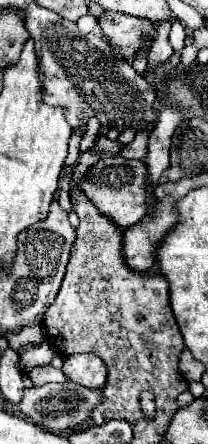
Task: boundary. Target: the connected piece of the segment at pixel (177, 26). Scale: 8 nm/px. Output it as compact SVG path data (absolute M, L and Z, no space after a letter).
M176 19L176 21L172 23L172 31L170 31L170 43L172 43L174 51L182 51L184 39L186 39L186 27Z

